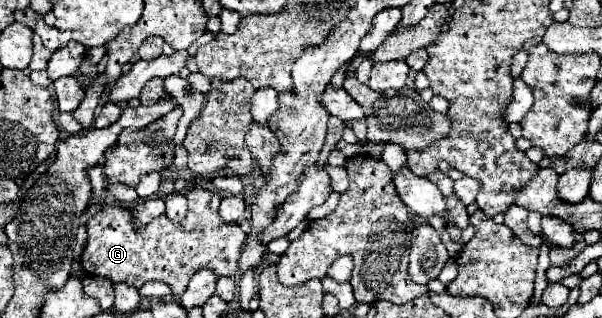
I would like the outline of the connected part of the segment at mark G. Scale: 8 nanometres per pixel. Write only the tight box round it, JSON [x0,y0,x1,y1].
[81,187,243,297]

